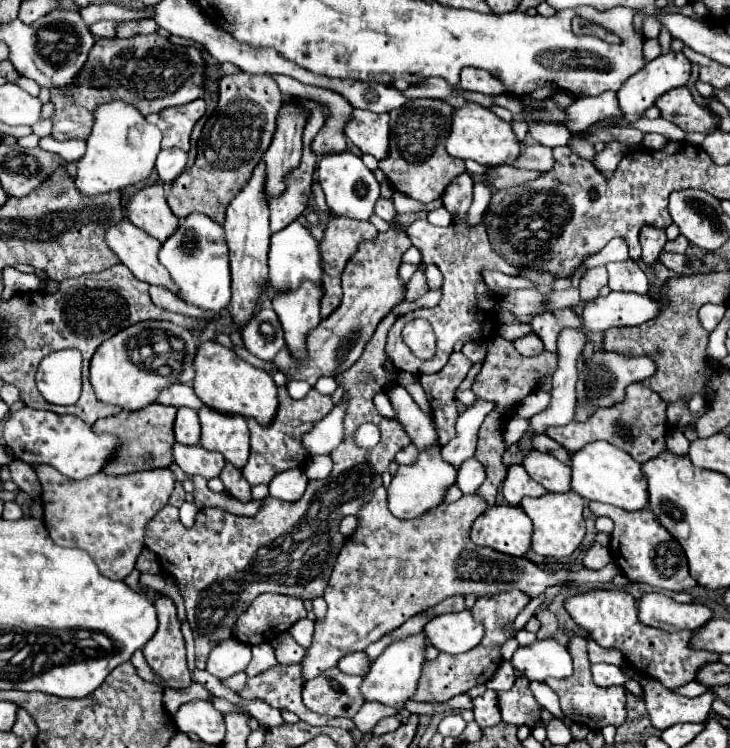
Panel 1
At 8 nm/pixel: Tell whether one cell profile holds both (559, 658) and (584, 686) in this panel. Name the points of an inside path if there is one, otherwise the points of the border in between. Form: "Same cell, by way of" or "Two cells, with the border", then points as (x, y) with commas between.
Two cells, with the border (544, 682), (547, 678), (550, 677), (556, 679), (565, 679), (571, 676), (573, 671), (572, 656), (569, 654), (566, 645)

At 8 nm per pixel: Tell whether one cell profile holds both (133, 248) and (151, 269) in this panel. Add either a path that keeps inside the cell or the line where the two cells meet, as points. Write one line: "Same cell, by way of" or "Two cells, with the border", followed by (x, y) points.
Same cell, by way of (137, 261)

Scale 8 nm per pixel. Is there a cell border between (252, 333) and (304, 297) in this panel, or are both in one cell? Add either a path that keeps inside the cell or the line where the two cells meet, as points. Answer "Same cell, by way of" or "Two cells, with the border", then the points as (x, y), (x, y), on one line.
Two cells, with the border (272, 308), (275, 311), (275, 314), (277, 314), (277, 316), (279, 317), (279, 320), (281, 321), (286, 347)

